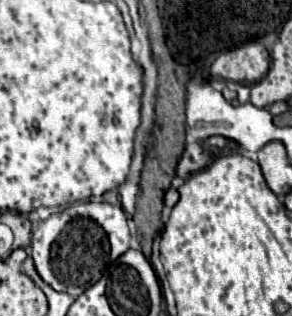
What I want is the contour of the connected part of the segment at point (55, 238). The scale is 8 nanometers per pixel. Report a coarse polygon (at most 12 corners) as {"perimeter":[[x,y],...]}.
{"perimeter":[[76,203],[32,231],[38,275],[72,297],[130,247],[120,205]]}

